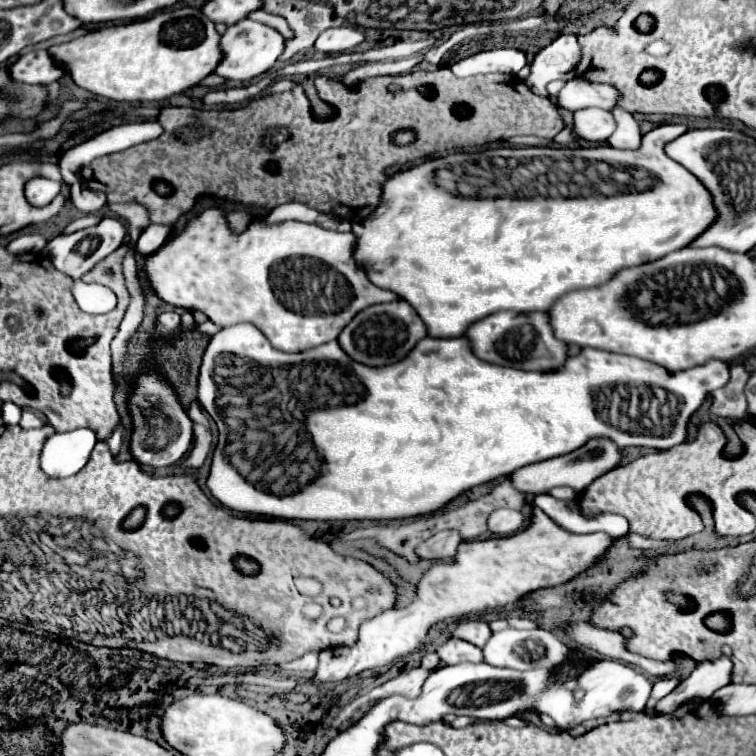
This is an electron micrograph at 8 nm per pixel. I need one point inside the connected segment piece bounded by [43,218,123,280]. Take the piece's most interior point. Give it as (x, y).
(75, 254)

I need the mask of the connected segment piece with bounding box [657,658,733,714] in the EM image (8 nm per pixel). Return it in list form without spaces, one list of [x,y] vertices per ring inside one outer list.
[[[729,658],[703,660],[701,662],[701,672],[699,670],[691,672],[691,676],[687,676],[679,684],[679,688],[673,690],[673,694],[667,694],[657,704],[657,712],[669,714],[683,704],[711,698],[717,690],[731,684],[731,668],[733,668],[733,664],[731,664]]]

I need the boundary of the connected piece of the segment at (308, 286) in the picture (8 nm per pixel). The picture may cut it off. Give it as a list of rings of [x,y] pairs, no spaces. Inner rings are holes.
[[[207,208],[199,218],[193,218],[171,242],[149,254],[145,258],[143,270],[163,302],[175,308],[201,310],[221,328],[239,322],[251,322],[263,330],[273,348],[283,352],[303,352],[335,340],[357,312],[373,304],[399,300],[395,292],[383,290],[367,278],[365,268],[353,258],[355,248],[357,236],[353,232],[333,232],[305,222],[267,226],[263,220],[255,220],[243,234],[233,236],[227,228],[223,212],[219,208]]]

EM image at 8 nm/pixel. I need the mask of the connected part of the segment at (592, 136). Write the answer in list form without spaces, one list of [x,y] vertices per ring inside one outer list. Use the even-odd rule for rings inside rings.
[[[583,108],[575,112],[575,132],[589,142],[605,142],[615,130],[615,118],[609,110]]]

